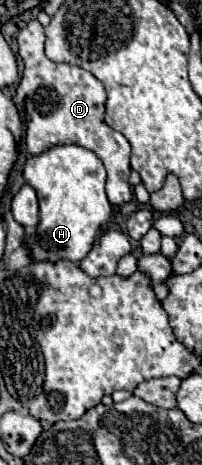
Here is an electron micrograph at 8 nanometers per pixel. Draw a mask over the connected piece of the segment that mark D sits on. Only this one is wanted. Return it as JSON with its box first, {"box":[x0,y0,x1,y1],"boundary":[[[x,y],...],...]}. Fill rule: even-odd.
{"box":[16,19,132,205],"boundary":[[[32,19],[18,33],[20,57],[24,61],[24,73],[16,89],[16,101],[24,107],[26,113],[26,149],[30,155],[42,153],[54,145],[76,143],[86,149],[92,149],[108,171],[106,195],[112,205],[124,205],[132,201],[130,177],[130,143],[128,139],[110,129],[104,123],[104,103],[106,89],[90,71],[80,69],[68,63],[54,63],[44,53],[44,27],[38,19]]]}

